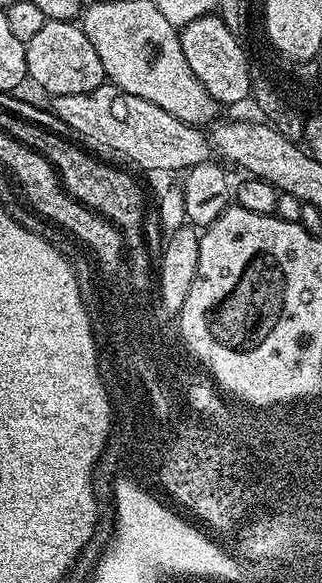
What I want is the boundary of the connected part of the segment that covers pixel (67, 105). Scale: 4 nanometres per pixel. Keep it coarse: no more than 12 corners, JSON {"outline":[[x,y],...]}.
{"outline":[[121,91],[52,96],[86,148],[145,171],[210,162],[200,126]]}

